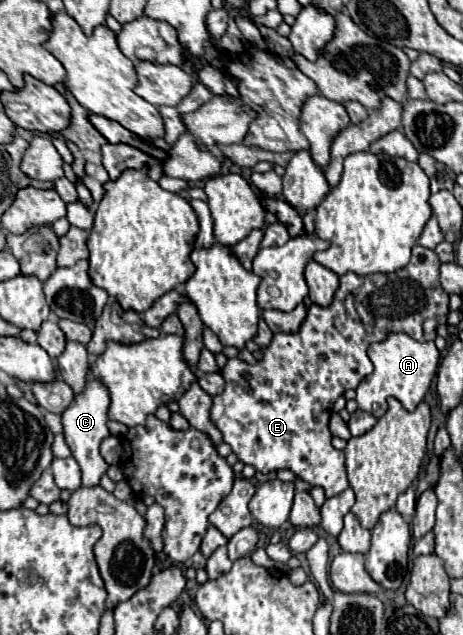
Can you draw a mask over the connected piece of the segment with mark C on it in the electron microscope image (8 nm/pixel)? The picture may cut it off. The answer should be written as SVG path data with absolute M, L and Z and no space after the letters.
M88 378L84 392L80 396L76 396L74 402L72 402L72 406L62 414L64 438L66 438L66 444L72 450L72 456L76 458L76 462L82 468L82 486L84 488L98 486L100 484L100 478L108 470L108 464L100 456L100 442L110 434L108 432L108 426L106 426L106 420L108 420L108 404L110 404L108 390L98 380Z

